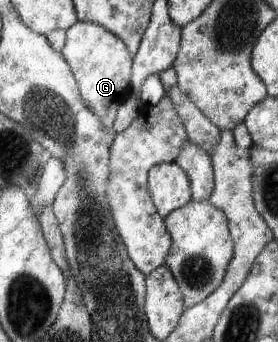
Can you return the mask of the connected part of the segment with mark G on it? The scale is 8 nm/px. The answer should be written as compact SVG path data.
M77 21L65 31L65 44L62 57L70 66L82 99L100 118L105 128L112 128L117 109L130 97L134 82L131 77L133 57L125 43L101 25Z

